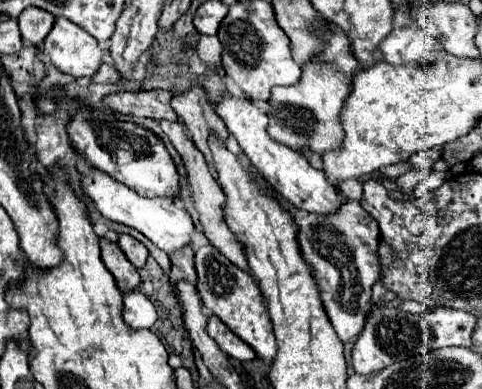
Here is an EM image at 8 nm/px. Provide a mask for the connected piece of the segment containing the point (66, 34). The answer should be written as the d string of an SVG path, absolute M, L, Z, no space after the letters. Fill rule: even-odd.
M55 19L55 27L43 43L43 53L61 73L87 79L97 73L107 55L97 39L91 39L83 27L69 19Z

